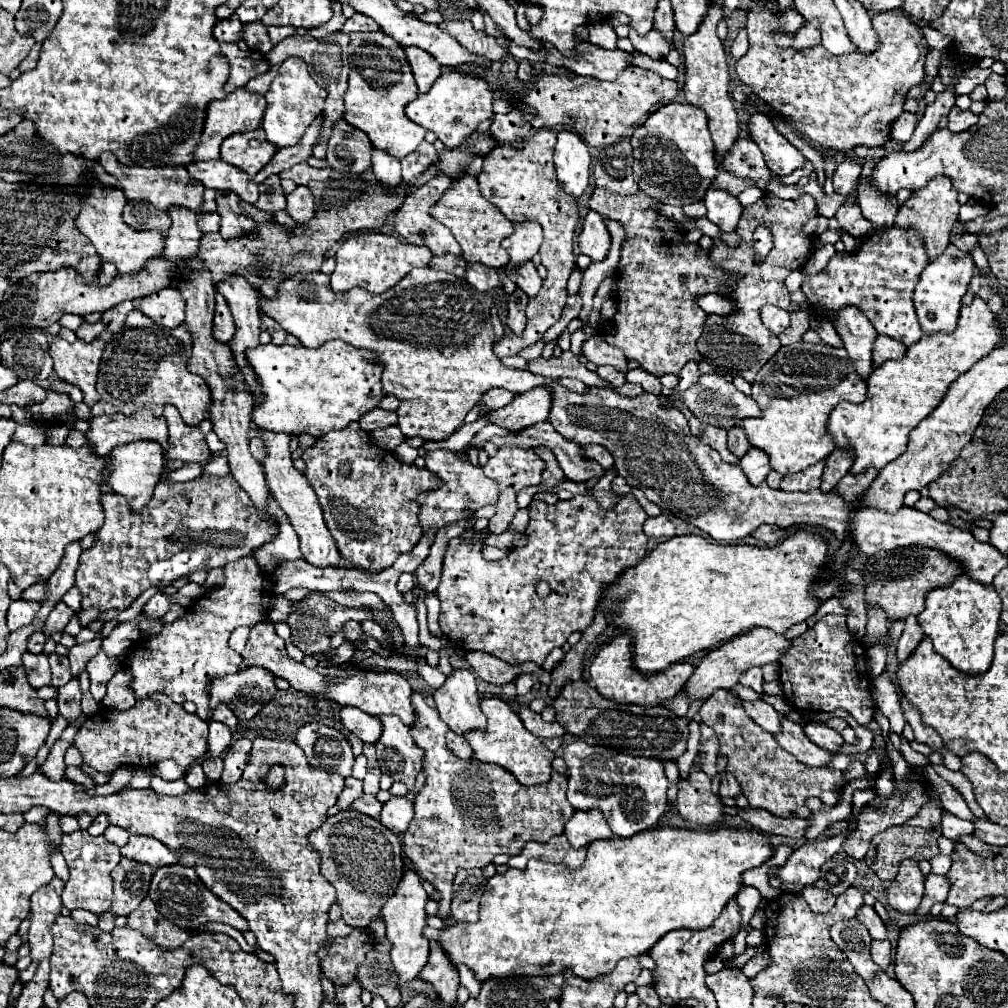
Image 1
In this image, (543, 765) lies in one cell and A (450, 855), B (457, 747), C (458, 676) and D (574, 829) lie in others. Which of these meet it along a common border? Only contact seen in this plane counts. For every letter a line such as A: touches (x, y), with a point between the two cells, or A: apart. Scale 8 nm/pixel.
A: touches (512, 774)
B: touches (469, 744)
C: touches (483, 714)
D: apart

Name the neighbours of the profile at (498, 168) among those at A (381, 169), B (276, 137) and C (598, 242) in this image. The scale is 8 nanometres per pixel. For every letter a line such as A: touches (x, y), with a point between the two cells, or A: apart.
A: apart
B: apart
C: touches (577, 231)

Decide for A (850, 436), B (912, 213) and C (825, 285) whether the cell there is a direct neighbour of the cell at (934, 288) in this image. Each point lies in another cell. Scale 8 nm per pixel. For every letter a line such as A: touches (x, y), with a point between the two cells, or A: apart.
A: touches (947, 332)
B: touches (941, 253)
C: touches (912, 299)

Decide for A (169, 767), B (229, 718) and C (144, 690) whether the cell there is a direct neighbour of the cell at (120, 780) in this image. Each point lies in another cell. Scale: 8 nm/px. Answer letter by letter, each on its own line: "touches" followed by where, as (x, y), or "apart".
A: apart
B: apart
C: apart

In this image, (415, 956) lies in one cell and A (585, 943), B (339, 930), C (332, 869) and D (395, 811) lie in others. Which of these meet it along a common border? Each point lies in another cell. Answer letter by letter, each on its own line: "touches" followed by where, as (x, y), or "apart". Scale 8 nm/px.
A: touches (423, 934)
B: apart
C: touches (395, 890)
D: apart

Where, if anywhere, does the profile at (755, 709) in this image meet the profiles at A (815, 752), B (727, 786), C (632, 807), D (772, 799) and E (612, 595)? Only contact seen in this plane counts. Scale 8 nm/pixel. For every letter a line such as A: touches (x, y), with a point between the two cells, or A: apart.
A: touches (780, 726)
B: apart
C: apart
D: touches (754, 720)
E: apart

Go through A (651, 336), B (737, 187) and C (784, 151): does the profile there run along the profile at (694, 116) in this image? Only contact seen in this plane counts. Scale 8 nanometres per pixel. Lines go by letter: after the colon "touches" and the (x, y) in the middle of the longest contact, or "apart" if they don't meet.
A: touches (649, 196)
B: touches (715, 177)
C: apart

